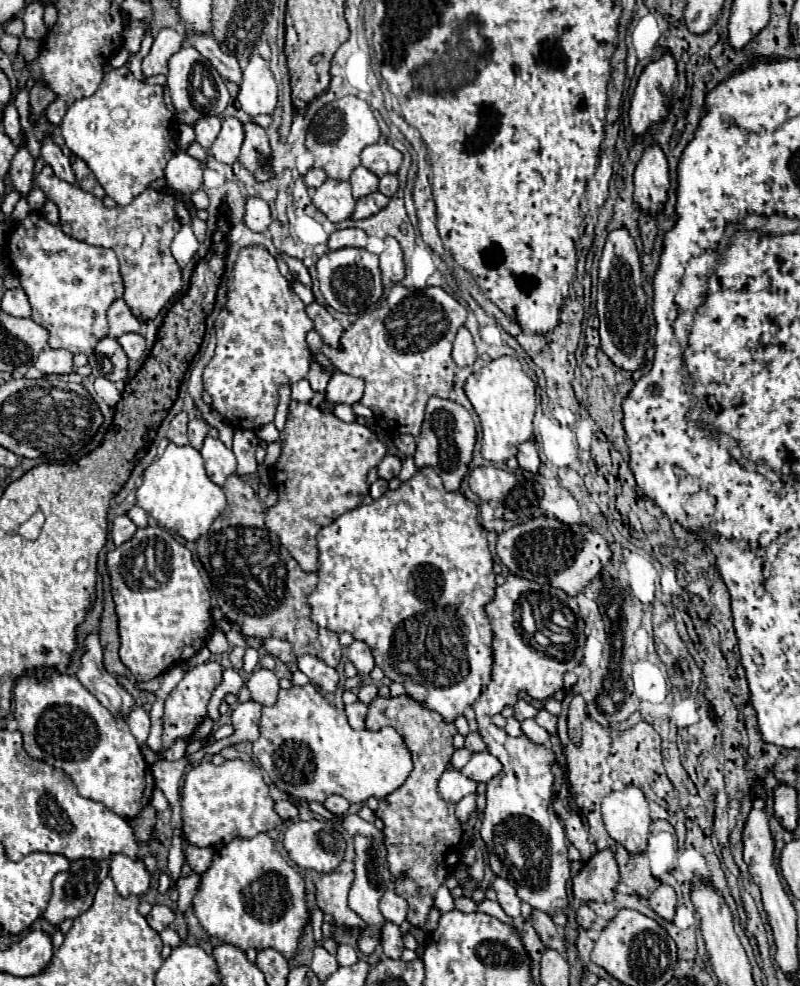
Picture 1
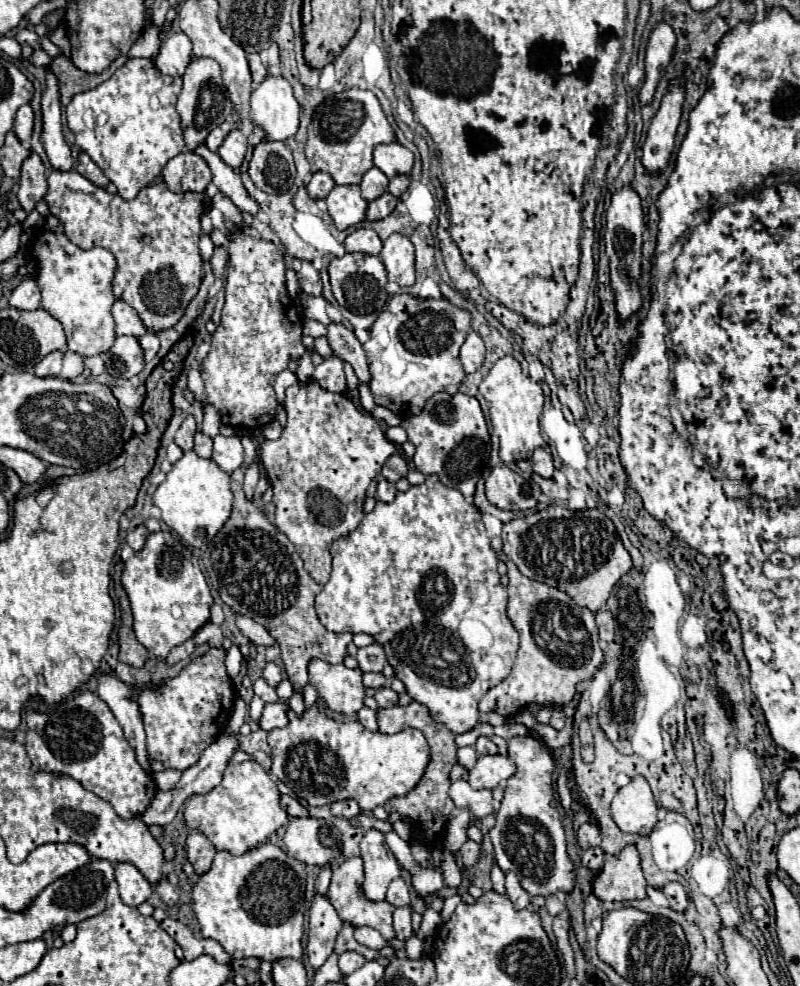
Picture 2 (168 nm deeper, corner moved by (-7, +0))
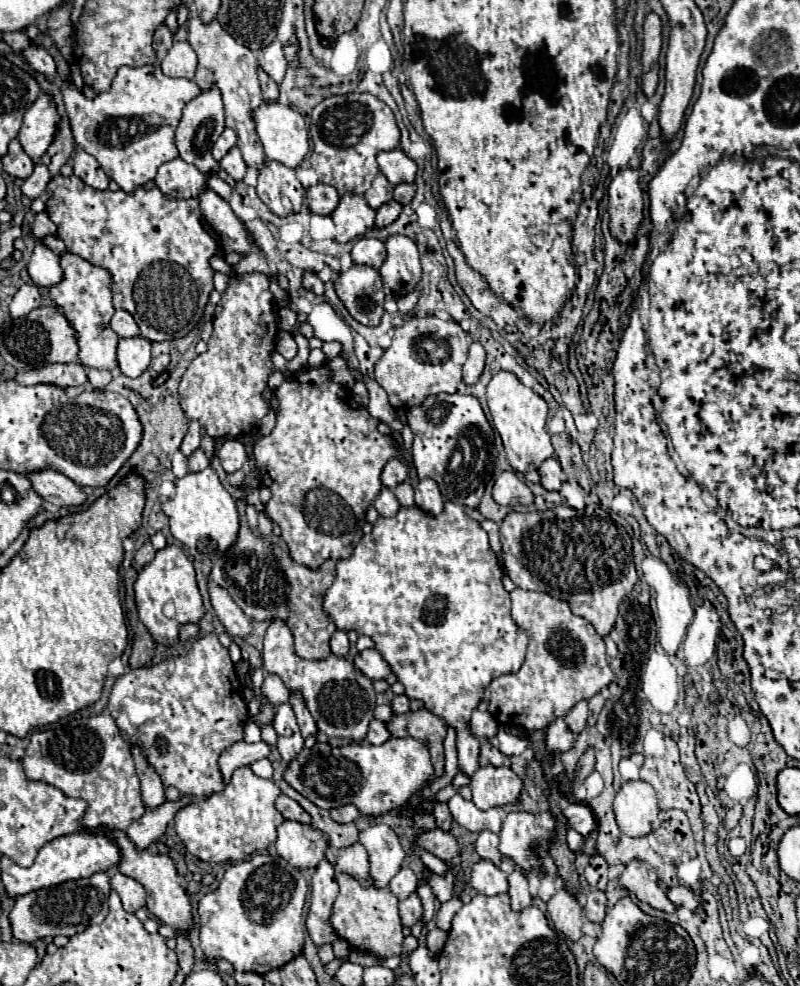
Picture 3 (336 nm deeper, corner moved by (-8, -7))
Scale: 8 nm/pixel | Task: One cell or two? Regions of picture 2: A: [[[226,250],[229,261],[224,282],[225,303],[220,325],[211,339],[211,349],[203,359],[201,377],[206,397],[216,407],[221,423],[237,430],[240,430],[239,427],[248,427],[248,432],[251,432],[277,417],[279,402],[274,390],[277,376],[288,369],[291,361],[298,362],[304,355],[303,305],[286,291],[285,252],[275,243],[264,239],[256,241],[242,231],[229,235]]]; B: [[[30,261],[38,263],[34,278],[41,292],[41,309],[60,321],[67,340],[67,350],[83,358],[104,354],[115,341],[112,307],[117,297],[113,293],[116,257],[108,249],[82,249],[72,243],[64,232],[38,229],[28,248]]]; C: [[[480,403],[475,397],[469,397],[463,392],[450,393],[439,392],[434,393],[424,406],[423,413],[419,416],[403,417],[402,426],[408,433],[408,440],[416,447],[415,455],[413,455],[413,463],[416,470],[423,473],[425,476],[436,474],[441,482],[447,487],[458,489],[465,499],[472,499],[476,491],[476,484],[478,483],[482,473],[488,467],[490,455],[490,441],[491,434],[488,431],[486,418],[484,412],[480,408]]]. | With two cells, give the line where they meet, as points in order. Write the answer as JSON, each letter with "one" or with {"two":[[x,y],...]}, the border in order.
{"A":"one","B":"one","C":"one"}

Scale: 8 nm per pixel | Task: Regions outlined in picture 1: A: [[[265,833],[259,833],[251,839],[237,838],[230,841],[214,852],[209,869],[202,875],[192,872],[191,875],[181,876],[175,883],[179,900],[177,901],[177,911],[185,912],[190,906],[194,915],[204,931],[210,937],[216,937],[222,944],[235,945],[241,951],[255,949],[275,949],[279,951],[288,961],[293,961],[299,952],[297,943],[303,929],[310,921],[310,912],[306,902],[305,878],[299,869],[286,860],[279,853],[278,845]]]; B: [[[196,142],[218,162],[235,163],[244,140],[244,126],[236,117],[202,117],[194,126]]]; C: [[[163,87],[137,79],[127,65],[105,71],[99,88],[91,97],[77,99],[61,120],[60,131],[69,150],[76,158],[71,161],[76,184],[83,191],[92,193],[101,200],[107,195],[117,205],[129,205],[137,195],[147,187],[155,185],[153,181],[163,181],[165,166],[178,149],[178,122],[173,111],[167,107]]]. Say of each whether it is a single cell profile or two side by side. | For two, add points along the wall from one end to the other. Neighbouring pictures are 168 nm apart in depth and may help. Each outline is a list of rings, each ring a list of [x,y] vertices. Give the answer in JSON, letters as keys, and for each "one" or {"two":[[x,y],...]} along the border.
{"A":{"two":[[200,876],[196,891],[191,900],[192,905]]},"B":{"two":[[222,118],[220,129],[208,149]]},"C":{"two":[[76,158],[80,158],[87,165],[106,194]]}}

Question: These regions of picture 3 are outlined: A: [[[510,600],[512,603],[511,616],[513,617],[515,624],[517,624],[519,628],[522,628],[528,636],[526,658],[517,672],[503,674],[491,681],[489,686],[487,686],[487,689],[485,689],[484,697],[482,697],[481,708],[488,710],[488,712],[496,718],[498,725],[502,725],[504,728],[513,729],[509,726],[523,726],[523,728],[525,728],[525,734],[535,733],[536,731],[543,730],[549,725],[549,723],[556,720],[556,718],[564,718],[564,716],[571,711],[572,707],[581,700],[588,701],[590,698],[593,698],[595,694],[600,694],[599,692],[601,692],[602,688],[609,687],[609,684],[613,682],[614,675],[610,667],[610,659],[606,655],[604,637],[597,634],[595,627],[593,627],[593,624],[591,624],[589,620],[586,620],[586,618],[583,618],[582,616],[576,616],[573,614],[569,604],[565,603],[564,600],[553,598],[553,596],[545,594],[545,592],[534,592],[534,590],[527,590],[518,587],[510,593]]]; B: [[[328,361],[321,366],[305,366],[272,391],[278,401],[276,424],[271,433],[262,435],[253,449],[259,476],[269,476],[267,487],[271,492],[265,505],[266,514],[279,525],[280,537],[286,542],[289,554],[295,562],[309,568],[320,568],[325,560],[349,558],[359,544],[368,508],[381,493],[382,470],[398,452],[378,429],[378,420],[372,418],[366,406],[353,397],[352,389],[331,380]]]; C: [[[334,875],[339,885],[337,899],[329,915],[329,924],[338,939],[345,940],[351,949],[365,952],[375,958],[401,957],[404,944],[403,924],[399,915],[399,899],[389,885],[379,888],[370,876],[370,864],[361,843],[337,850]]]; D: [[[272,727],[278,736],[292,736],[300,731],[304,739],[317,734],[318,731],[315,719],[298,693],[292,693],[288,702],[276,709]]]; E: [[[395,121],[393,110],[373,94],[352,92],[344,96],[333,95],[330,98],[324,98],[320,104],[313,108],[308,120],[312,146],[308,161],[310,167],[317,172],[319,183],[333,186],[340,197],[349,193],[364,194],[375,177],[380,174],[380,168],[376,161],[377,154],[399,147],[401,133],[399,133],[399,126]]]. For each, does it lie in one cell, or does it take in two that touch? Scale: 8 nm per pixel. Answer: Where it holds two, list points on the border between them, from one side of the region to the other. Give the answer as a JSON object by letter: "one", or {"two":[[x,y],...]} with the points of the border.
{"A":"one","B":"one","C":"one","D":{"two":[[288,700],[294,715],[300,730]]},"E":"one"}

